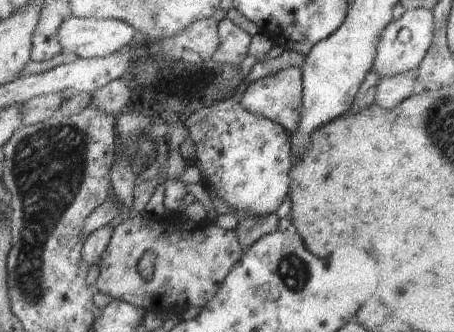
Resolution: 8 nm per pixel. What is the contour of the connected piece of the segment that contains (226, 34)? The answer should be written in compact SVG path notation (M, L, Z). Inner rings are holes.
M226 17L225 21L219 23L219 37L219 50L213 57L217 63L231 63L235 66L247 59L252 38L247 31Z

